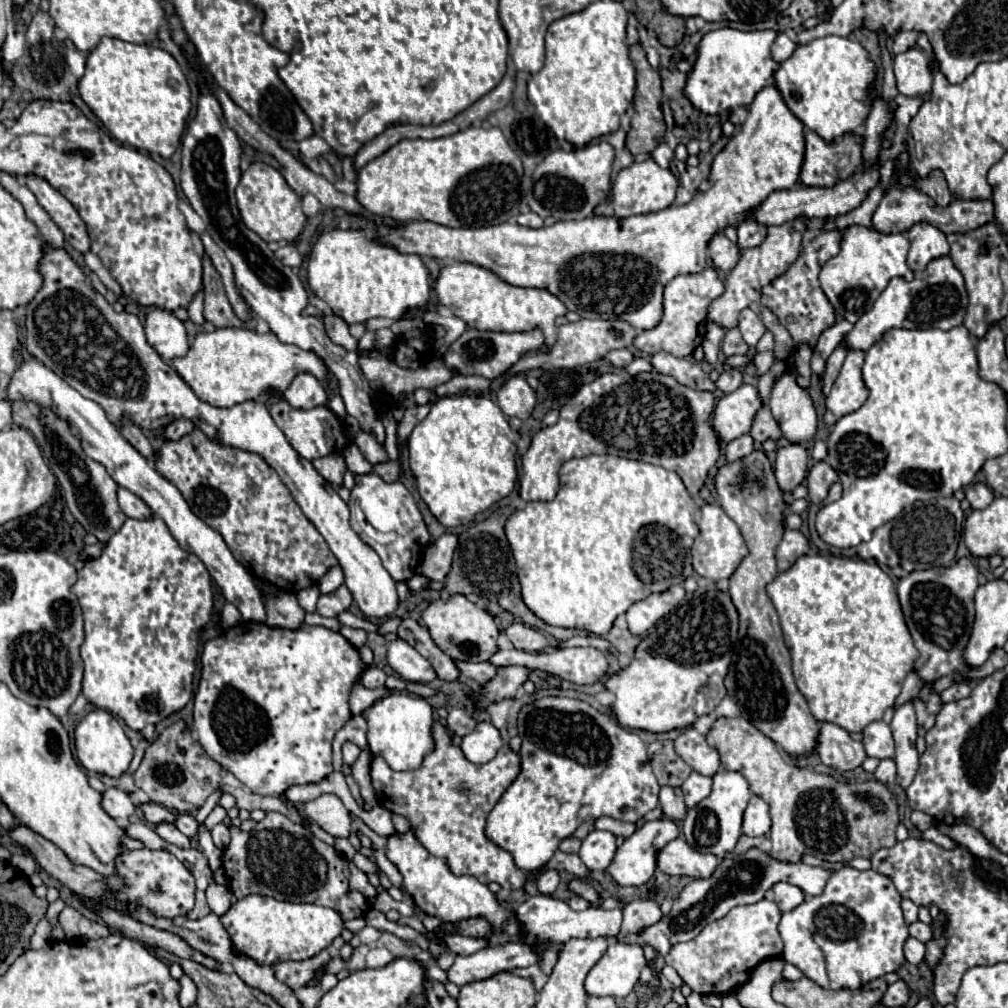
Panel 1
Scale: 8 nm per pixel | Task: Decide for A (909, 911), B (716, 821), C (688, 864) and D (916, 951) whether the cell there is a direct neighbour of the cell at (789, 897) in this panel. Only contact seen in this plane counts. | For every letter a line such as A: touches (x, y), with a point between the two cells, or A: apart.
A: apart
B: apart
C: apart
D: apart

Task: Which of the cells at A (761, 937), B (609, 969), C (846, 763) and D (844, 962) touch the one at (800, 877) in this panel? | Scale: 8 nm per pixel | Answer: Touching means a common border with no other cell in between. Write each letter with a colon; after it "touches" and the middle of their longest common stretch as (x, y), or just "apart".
A: touches (710, 922)
B: touches (633, 943)
C: apart
D: touches (823, 889)

